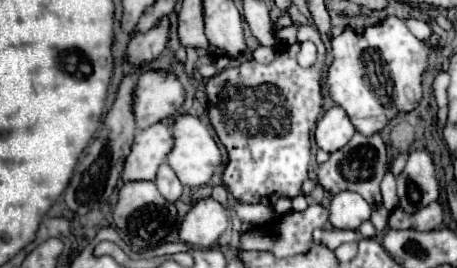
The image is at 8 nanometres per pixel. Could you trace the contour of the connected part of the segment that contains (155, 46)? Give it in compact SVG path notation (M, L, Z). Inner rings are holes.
M162 17L158 21L158 25L144 33L144 37L134 37L130 47L128 47L128 59L132 65L142 65L148 63L152 59L156 59L164 47L166 47L166 39L168 39L168 17Z

